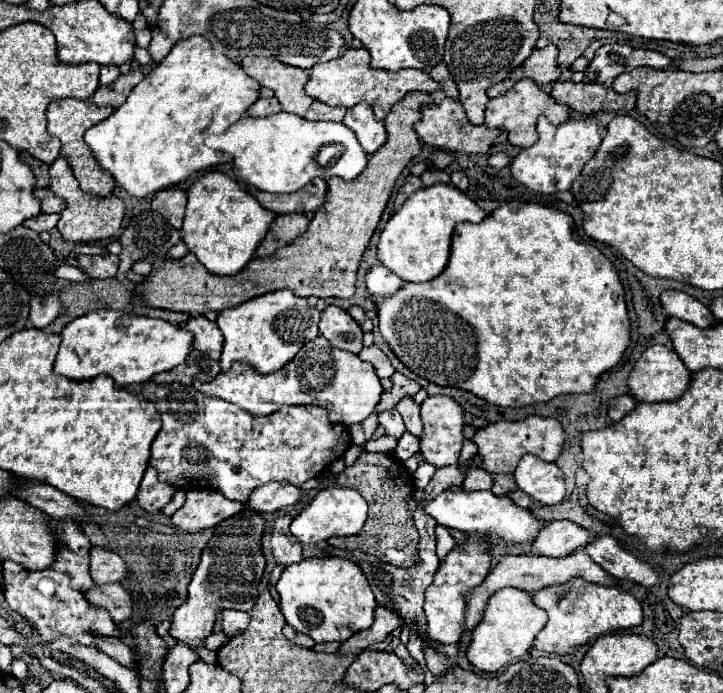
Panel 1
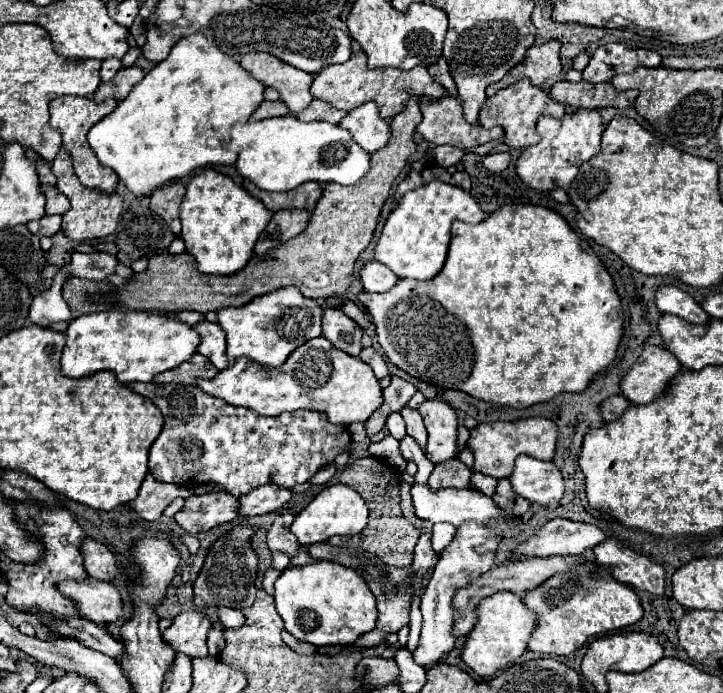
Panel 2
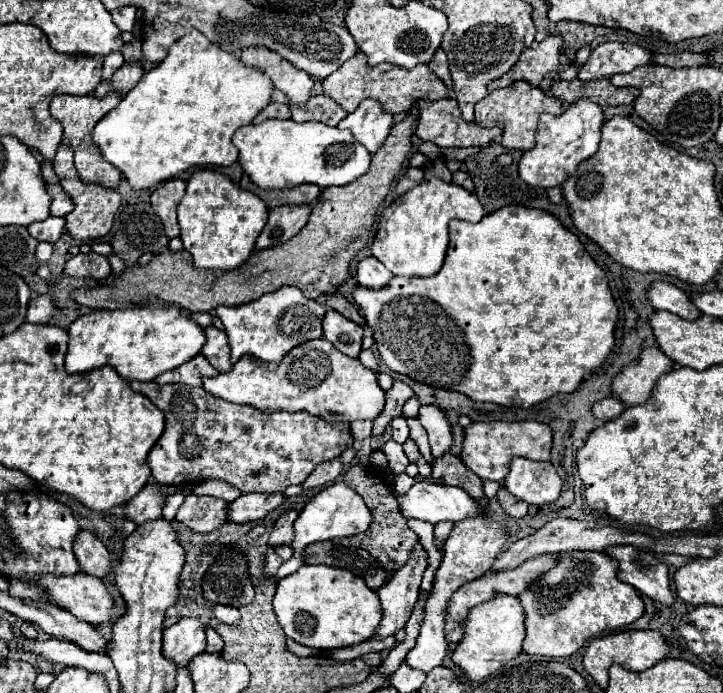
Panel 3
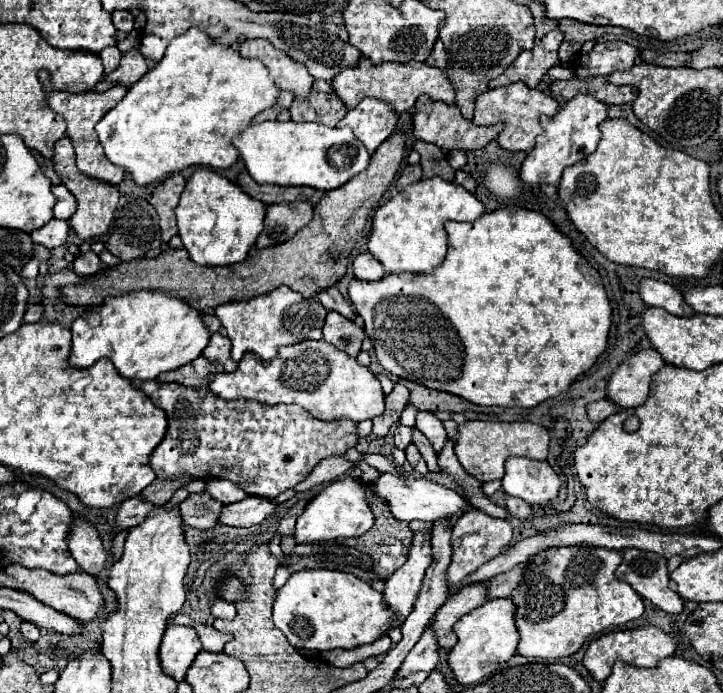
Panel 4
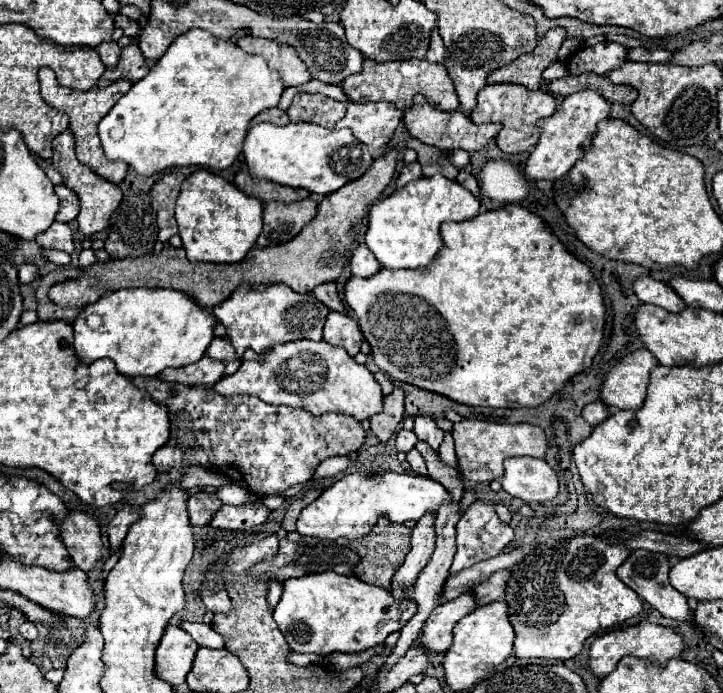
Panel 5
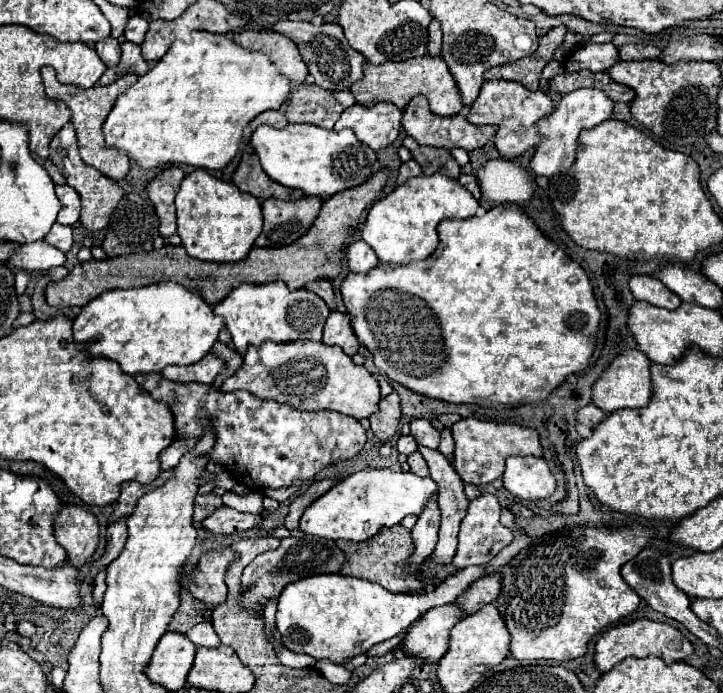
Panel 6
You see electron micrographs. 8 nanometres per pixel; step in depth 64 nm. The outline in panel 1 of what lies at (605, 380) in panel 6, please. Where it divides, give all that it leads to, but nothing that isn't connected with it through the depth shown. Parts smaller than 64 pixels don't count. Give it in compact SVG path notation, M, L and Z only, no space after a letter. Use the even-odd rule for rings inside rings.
M650 346L644 350L644 354L638 358L630 378L628 378L628 386L630 386L630 394L638 400L644 402L670 402L670 400L678 400L688 384L692 380L692 372L684 366L684 362L678 358L678 354L674 350L668 350L666 346Z

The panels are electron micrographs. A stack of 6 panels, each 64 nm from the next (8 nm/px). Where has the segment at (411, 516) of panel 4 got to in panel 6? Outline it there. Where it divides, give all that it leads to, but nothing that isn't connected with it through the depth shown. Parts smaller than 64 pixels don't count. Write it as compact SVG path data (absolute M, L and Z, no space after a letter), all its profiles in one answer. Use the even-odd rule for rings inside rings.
M370 470L356 472L340 480L326 494L314 500L300 518L300 530L305 534L328 540L354 540L362 542L372 538L382 528L400 524L404 516L418 516L424 504L438 496L438 484L432 478L420 478L412 472Z

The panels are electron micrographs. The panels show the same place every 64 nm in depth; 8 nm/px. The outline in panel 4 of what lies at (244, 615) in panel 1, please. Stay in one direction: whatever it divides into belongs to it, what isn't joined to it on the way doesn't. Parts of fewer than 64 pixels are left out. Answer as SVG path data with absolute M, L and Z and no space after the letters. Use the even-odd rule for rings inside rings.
M216 598L212 602L212 616L214 618L224 618L224 620L234 620L236 618L236 606L232 602Z

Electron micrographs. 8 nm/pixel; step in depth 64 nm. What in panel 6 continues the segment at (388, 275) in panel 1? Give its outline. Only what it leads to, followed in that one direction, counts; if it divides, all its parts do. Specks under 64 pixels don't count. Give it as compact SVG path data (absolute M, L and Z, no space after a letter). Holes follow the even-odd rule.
M364 240L352 242L352 244L348 246L346 258L348 258L350 270L352 270L352 272L360 272L360 274L370 272L370 270L376 268L376 264L378 264L376 254L372 252L372 248L368 248L368 244L364 244Z

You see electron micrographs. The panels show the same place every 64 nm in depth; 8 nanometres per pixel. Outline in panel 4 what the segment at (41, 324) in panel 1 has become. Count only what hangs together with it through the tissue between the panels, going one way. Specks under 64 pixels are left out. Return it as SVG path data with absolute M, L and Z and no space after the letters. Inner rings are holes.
M42 304L28 306L26 316L24 316L24 322L40 322L42 318L44 318L44 306Z

